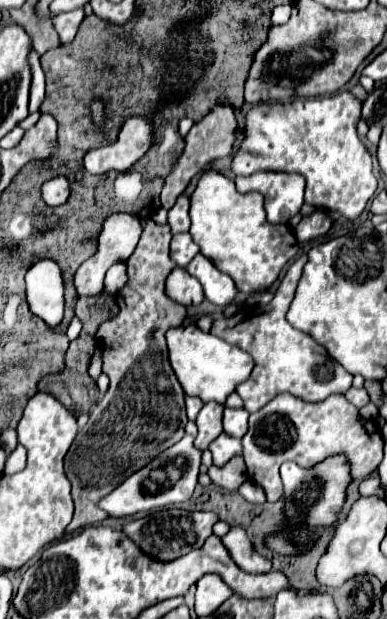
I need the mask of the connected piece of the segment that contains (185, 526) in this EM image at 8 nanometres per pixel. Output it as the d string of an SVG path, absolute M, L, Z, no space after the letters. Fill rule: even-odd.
M160 510L152 512L140 520L132 520L124 524L122 532L150 558L160 562L172 562L180 556L186 556L192 550L202 548L206 538L212 534L212 526L218 522L218 516L214 512L188 512L188 510Z

